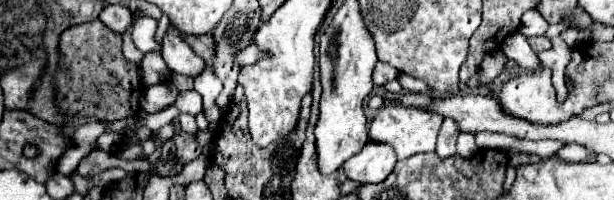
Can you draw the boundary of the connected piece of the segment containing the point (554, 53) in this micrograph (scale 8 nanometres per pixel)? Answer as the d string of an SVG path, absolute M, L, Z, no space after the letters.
M565 17L562 22L549 26L545 36L550 39L552 48L537 54L541 64L551 66L551 70L553 70L553 86L557 90L557 98L559 100L563 100L565 94L567 94L563 74L565 74L565 66L569 64L569 58L571 58L571 48L563 42L559 35L564 29L571 27L570 23L570 18Z

